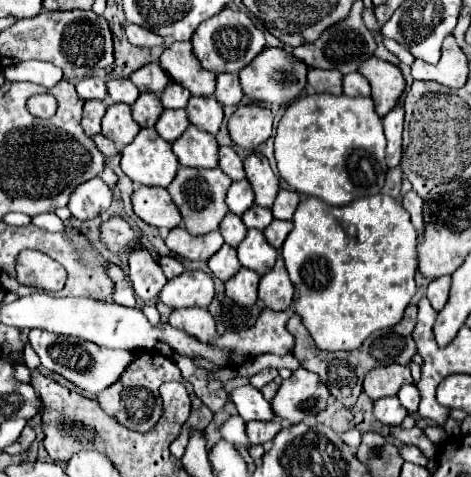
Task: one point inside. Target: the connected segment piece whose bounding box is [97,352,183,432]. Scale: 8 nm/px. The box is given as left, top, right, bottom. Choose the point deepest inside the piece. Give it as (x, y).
(134, 401)

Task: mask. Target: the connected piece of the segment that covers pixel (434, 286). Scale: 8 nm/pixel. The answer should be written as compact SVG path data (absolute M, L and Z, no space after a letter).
M441 276L441 278L435 278L429 288L427 288L427 298L431 302L431 306L441 312L447 298L449 298L449 288L451 288L451 276Z

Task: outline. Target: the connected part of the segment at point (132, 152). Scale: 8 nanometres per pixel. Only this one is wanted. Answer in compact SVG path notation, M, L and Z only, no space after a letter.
M141 128L131 144L121 152L121 168L133 180L134 189L141 186L167 188L177 174L179 162L155 128Z

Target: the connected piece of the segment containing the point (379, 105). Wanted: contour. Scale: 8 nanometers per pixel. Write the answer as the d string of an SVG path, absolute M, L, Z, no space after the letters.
M373 56L363 66L359 66L359 72L371 84L371 98L375 102L375 110L379 112L379 116L385 116L391 108L395 108L401 94L405 92L405 78L401 70Z

